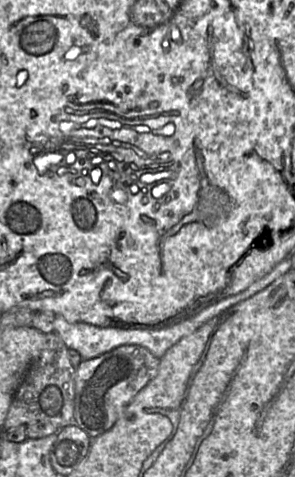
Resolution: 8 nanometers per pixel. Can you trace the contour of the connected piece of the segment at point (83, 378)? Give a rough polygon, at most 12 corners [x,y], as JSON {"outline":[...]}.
{"outline":[[123,345],[83,360],[75,424],[93,440],[156,375],[160,359]]}

